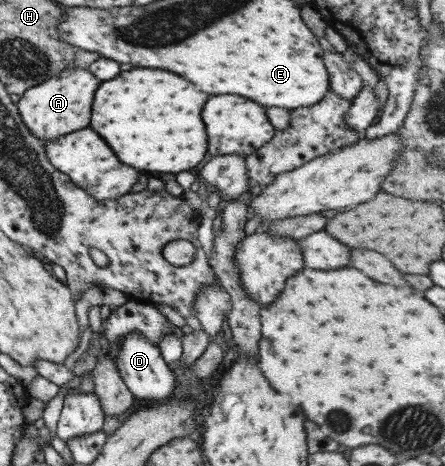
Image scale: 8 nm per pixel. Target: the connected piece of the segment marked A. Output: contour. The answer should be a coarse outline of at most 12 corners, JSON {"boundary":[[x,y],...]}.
{"boundary":[[67,67],[17,103],[26,127],[54,141],[90,125],[100,81]]}

